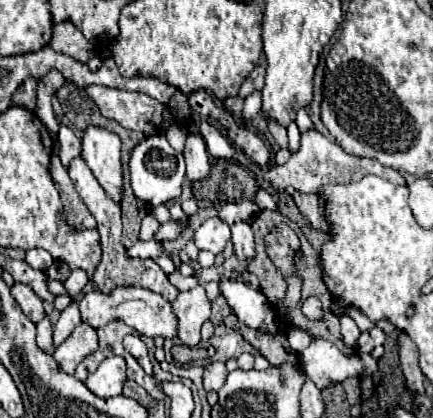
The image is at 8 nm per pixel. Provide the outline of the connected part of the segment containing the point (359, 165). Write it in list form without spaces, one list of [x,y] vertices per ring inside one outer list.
[[[308,130],[306,134],[302,134],[300,152],[292,154],[290,160],[284,166],[272,166],[266,172],[260,170],[256,176],[268,180],[272,184],[272,188],[276,188],[276,190],[286,190],[288,186],[292,186],[292,188],[296,188],[298,192],[304,192],[304,194],[318,194],[324,184],[350,184],[350,182],[358,182],[360,178],[364,178],[368,174],[376,174],[376,176],[386,178],[394,184],[406,184],[406,180],[398,172],[384,168],[378,160],[350,156],[336,142],[328,140],[320,132]]]

